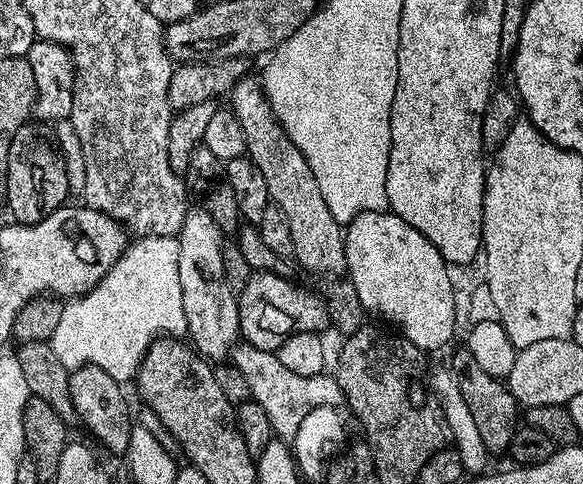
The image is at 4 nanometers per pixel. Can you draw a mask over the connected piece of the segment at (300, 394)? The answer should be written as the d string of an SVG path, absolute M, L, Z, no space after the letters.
M246 341L238 342L229 357L232 365L243 374L249 385L252 400L263 407L263 411L271 420L274 436L280 440L293 440L299 425L313 409L323 406L340 408L344 404L342 389L334 374L326 372L315 376L294 374L279 361L276 352L257 348Z

